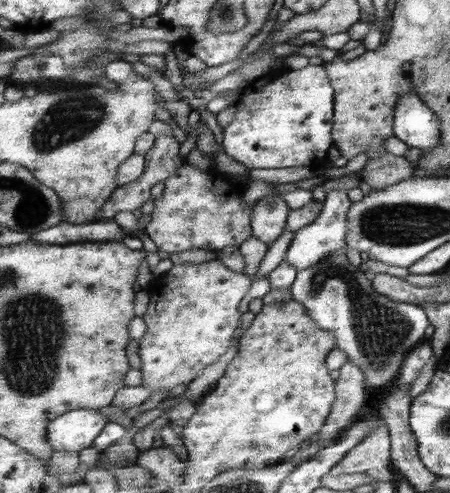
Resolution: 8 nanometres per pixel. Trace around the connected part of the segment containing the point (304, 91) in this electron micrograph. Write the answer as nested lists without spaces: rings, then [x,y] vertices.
[[[307,65],[302,69],[296,71],[287,71],[282,70],[276,72],[275,74],[267,74],[267,79],[269,82],[266,83],[266,86],[258,86],[254,88],[254,82],[245,86],[241,93],[239,94],[237,101],[233,104],[236,110],[233,120],[223,129],[223,138],[222,146],[228,156],[232,159],[240,162],[248,169],[274,169],[274,168],[291,168],[291,167],[304,167],[310,170],[315,169],[318,165],[327,159],[327,154],[331,150],[331,146],[335,145],[333,131],[334,131],[334,114],[335,114],[335,89],[332,84],[331,77],[327,73],[325,65]]]

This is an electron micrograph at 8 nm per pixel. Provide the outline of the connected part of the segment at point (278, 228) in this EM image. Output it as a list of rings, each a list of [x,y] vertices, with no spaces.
[[[281,195],[267,196],[257,202],[252,217],[254,236],[268,246],[274,243],[287,228],[290,207]]]

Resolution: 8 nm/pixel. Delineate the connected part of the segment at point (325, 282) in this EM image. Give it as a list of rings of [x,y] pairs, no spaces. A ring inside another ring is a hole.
[[[348,246],[341,248],[329,257],[321,259],[321,262],[309,265],[307,269],[299,271],[291,293],[295,300],[307,308],[312,320],[315,320],[319,327],[333,333],[337,347],[347,354],[348,360],[355,361],[355,364],[359,365],[361,371],[365,373],[368,390],[380,390],[383,395],[387,388],[395,382],[395,379],[400,377],[407,356],[423,341],[430,321],[422,306],[396,302],[397,300],[391,300],[391,298],[383,296],[381,292],[377,292],[371,277],[362,272],[359,265],[353,266],[349,262],[348,250]]]

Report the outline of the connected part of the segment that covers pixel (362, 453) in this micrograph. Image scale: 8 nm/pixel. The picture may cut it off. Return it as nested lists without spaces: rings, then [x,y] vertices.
[[[379,415],[379,427],[355,446],[340,463],[331,468],[333,475],[367,472],[392,466],[392,438],[385,418]]]

